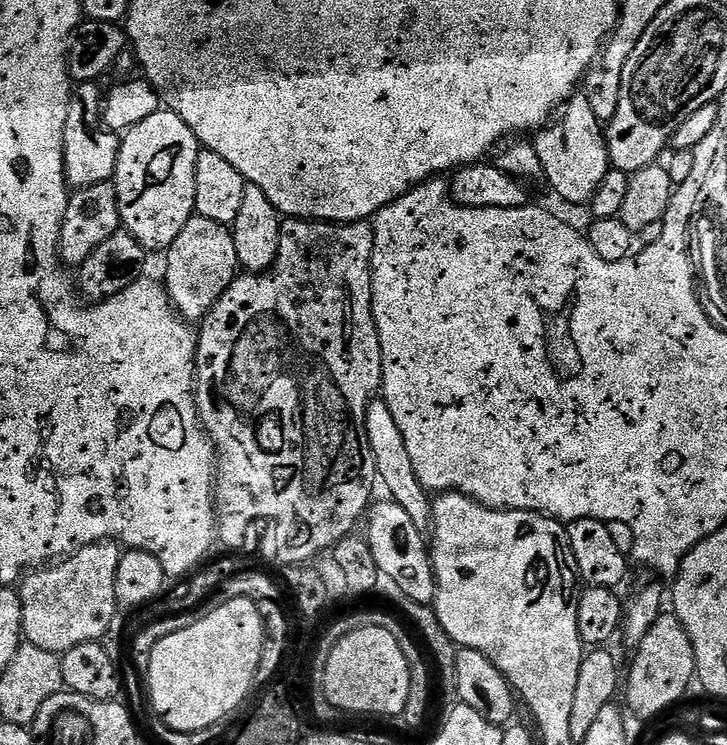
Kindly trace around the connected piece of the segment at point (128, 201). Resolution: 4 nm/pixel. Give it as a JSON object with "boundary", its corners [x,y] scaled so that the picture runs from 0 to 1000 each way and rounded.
{"boundary":[[[221,148],[206,153],[206,158],[199,158],[197,164],[190,164],[177,177],[169,179],[165,189],[165,205],[160,219],[160,234],[157,246],[162,260],[162,282],[165,283],[165,298],[169,310],[179,313],[205,340],[224,340],[250,314],[250,303],[261,298],[261,293],[270,283],[267,271],[267,223],[272,223],[272,207],[278,203],[278,196],[245,158],[245,153]]]}

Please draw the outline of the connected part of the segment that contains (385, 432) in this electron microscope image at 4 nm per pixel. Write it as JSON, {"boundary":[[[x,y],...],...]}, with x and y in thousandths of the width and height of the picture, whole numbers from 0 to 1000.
{"boundary":[[[514,534],[505,545],[503,561],[505,591],[509,593],[510,612],[516,616],[517,638],[534,658],[532,664],[558,685],[558,690],[568,697],[575,714],[587,718],[594,706],[594,675],[587,656],[575,647],[569,635],[569,623],[560,608],[557,589],[553,588],[547,569],[531,540],[525,534]]]}

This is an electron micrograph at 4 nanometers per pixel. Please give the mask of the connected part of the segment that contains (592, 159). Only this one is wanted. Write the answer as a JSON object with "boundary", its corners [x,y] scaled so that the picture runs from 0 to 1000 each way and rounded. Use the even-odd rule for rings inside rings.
{"boundary":[[[791,125],[773,145],[776,153],[736,179],[735,192],[752,251],[759,251],[781,274],[807,275],[817,266],[828,239],[840,226],[835,179],[812,144],[809,129]]]}

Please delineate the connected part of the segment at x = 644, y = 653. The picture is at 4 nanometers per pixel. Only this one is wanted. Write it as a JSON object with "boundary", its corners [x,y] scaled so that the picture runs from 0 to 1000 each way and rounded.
{"boundary":[[[909,824],[868,878],[869,898],[861,902],[865,950],[862,954],[869,954],[880,966],[900,965],[906,956],[913,956],[923,945],[933,944],[945,932],[946,922],[955,918],[955,867],[938,835],[927,824]]]}

